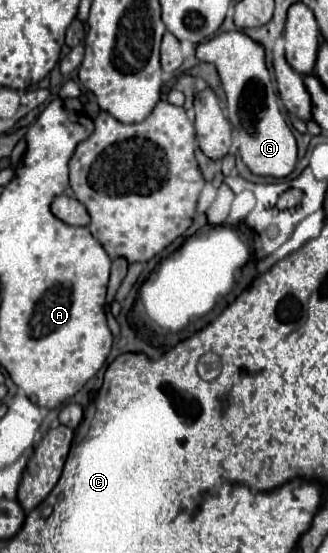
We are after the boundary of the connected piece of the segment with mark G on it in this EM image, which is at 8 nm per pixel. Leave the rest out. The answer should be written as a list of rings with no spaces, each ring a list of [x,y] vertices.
[[[229,31],[197,45],[195,55],[199,61],[217,65],[227,95],[229,121],[239,131],[239,141],[241,141],[239,149],[245,165],[255,175],[265,175],[265,177],[289,175],[297,163],[297,145],[277,105],[277,93],[271,83],[271,75],[265,67],[263,47],[241,31]]]

